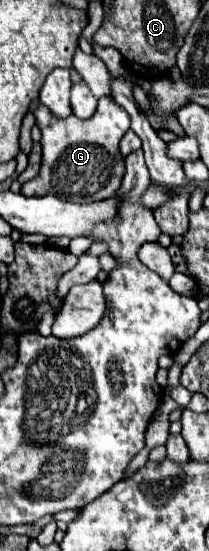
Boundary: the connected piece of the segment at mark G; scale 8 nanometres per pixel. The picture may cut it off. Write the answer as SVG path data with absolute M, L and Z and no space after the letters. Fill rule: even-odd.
M101 98L97 112L89 120L69 116L67 120L53 120L45 106L37 106L35 122L41 130L43 160L37 178L25 182L21 192L25 196L61 196L61 200L77 200L77 204L89 204L107 200L121 184L125 162L119 152L119 140L129 130L129 114L111 98Z

